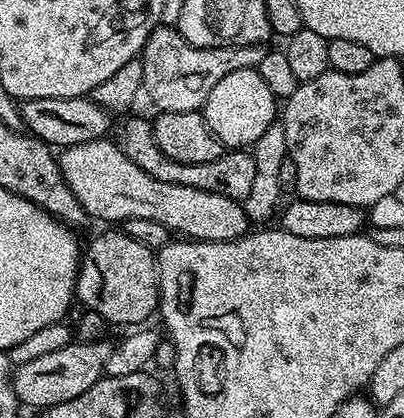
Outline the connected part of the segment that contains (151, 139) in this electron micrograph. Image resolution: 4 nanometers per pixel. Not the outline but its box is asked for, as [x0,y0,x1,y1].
[120,119,256,201]

